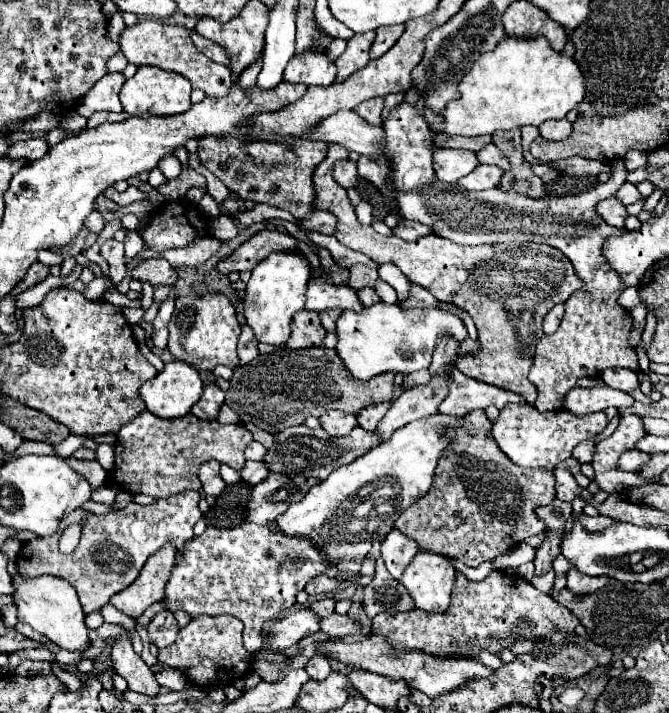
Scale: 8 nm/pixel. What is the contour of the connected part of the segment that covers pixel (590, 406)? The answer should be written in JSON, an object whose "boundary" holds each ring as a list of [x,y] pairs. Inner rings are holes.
{"boundary":[[[575,387],[567,393],[565,409],[569,409],[575,415],[587,415],[595,411],[605,411],[607,407],[615,407],[615,409],[633,407],[633,403],[635,399],[629,393],[615,391],[611,387],[595,387],[595,389]]]}

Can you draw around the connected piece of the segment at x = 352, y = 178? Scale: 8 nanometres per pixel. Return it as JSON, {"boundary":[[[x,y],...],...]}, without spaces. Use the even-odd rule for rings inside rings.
{"boundary":[[[343,159],[343,161],[335,163],[333,175],[335,175],[335,181],[339,181],[339,185],[343,185],[345,189],[355,187],[355,183],[357,183],[357,161]]]}

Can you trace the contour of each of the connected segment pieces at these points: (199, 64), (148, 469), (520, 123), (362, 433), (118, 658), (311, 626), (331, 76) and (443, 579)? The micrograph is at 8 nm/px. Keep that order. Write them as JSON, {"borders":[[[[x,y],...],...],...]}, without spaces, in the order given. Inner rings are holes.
{"borders":[[[[145,19],[145,21],[139,21],[137,25],[125,29],[121,33],[119,45],[131,63],[135,63],[139,67],[141,65],[157,65],[165,71],[175,71],[179,75],[185,75],[191,81],[193,89],[205,91],[207,97],[227,97],[231,87],[233,87],[229,67],[213,63],[203,53],[199,53],[189,39],[189,29],[185,29],[185,27],[171,25],[165,21]]],[[[143,411],[143,415],[135,417],[131,423],[127,423],[127,427],[121,427],[117,433],[113,479],[123,491],[129,491],[133,495],[143,493],[143,495],[151,495],[151,497],[169,497],[169,495],[175,495],[185,489],[199,491],[203,485],[199,481],[197,471],[205,461],[215,459],[219,463],[231,465],[233,469],[243,469],[243,465],[245,465],[243,451],[251,441],[253,441],[253,433],[247,431],[243,423],[223,425],[215,419],[213,421],[199,419],[191,413],[185,417],[179,417],[179,419],[159,419],[159,417],[151,415],[149,411]]],[[[543,35],[519,37],[519,39],[517,39],[517,37],[505,37],[505,39],[501,39],[499,45],[497,45],[493,51],[483,53],[483,55],[473,63],[471,71],[463,77],[463,81],[459,83],[457,89],[459,89],[461,97],[455,99],[455,101],[451,101],[451,103],[447,103],[445,113],[443,113],[443,117],[445,117],[443,133],[445,133],[445,135],[465,135],[465,137],[491,135],[493,131],[505,131],[505,129],[515,129],[515,127],[525,127],[525,125],[535,125],[535,127],[539,127],[543,121],[549,121],[549,119],[563,119],[571,109],[577,109],[577,107],[581,105],[581,101],[585,99],[585,91],[587,91],[587,87],[585,87],[585,77],[583,77],[583,73],[581,73],[581,67],[579,67],[577,61],[575,61],[575,57],[565,57],[561,51],[555,51],[555,49],[547,43],[547,37],[543,37]]],[[[287,427],[285,431],[275,435],[273,447],[267,451],[263,461],[271,471],[281,471],[281,473],[297,473],[303,471],[305,475],[315,475],[319,481],[325,481],[331,471],[335,471],[341,465],[351,463],[355,457],[363,455],[365,451],[381,445],[381,435],[375,431],[365,431],[363,427],[353,427],[353,431],[345,437],[333,437],[327,435],[325,429],[307,429],[307,427]]],[[[119,637],[111,645],[111,659],[113,659],[115,673],[119,673],[127,681],[131,691],[157,697],[159,683],[155,681],[153,671],[145,665],[145,661],[133,651],[131,639]]],[[[301,607],[295,613],[289,613],[281,621],[275,621],[269,629],[271,633],[271,649],[285,651],[307,635],[317,633],[321,627],[321,619],[309,607]]],[[[305,51],[291,59],[287,65],[285,81],[289,83],[303,83],[303,85],[331,85],[335,81],[337,67],[323,51]]],[[[421,551],[411,567],[401,575],[401,585],[407,587],[415,601],[415,609],[429,613],[443,613],[449,607],[451,587],[455,583],[455,569],[451,559],[441,553]]]]}

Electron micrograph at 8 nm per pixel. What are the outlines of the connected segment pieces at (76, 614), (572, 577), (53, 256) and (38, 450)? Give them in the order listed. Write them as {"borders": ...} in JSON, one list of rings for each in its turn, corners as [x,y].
{"borders":[[[[13,575],[13,599],[15,605],[19,609],[19,621],[31,625],[37,633],[45,635],[47,639],[51,639],[53,643],[57,643],[61,649],[67,651],[83,651],[89,645],[89,633],[85,627],[85,613],[81,609],[81,603],[77,599],[75,589],[59,579],[59,577],[51,577],[51,575],[43,575],[43,577],[23,577],[23,575]]],[[[575,567],[569,569],[569,577],[567,577],[567,589],[571,589],[573,593],[591,593],[591,591],[597,591],[601,587],[605,587],[611,579],[601,575],[601,577],[591,577],[591,575],[585,575],[581,571],[577,571]]],[[[41,250],[38,253],[38,261],[41,261],[43,265],[61,265],[63,262],[60,250]]],[[[23,441],[23,445],[19,449],[15,449],[9,457],[3,455],[3,461],[13,459],[13,457],[21,457],[27,453],[35,453],[35,455],[53,455],[53,449],[49,443],[39,443],[39,441]]]]}

